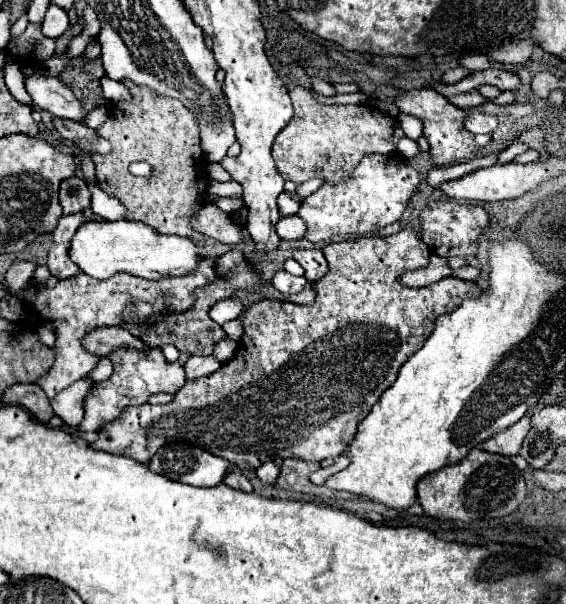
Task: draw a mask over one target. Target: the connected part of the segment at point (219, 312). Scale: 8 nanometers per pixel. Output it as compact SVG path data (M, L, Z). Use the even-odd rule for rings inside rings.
M228 297L228 299L220 299L212 309L210 309L210 317L218 323L224 325L232 319L238 319L242 313L242 301L238 297Z

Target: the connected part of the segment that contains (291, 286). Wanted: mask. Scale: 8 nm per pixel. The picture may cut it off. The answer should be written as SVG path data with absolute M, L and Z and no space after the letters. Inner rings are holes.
M278 271L274 275L274 279L272 279L272 287L278 289L280 293L284 293L284 295L302 291L306 283L308 283L306 277L296 277L296 275L290 275L288 271Z

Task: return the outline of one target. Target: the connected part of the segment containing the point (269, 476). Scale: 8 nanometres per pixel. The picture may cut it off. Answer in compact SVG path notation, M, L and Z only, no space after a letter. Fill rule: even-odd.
M264 463L262 467L256 469L256 477L262 481L262 483L274 483L276 477L278 477L278 465L276 463Z

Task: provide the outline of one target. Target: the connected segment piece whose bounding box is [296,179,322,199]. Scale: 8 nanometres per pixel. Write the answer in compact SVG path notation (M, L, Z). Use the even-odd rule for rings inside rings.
M312 179L312 181L308 181L308 183L302 183L300 187L296 187L296 195L298 195L300 199L306 199L306 197L312 195L320 185L322 185L322 183L320 183L318 179Z

